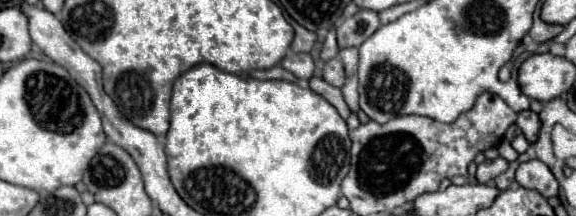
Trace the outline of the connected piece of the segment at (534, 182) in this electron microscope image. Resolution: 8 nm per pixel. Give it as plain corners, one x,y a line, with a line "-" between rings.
539,159
533,161
525,161
517,167
517,177
515,181
527,189
535,189
539,191
543,197
553,197
559,191
557,179
553,177
553,173
549,171
549,167
545,163
541,163

